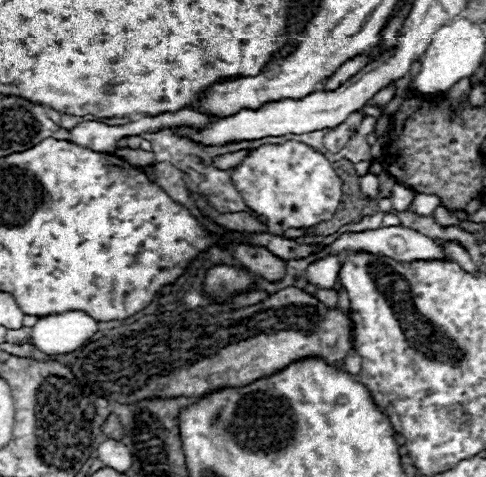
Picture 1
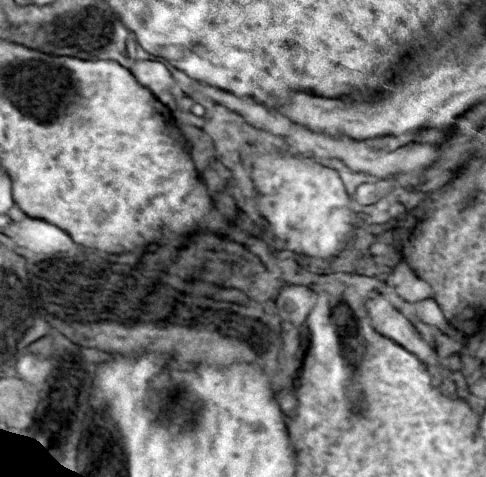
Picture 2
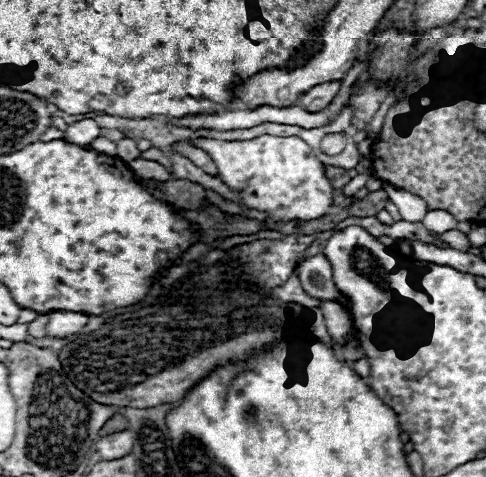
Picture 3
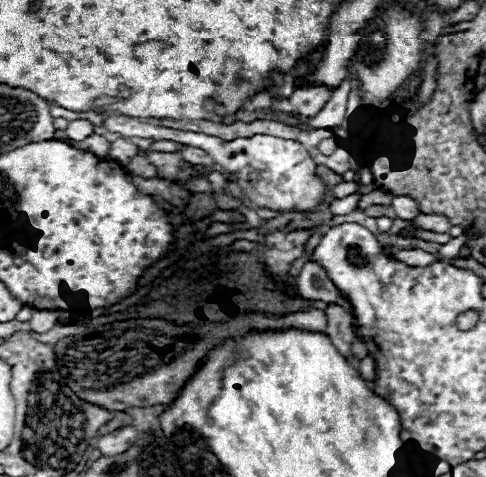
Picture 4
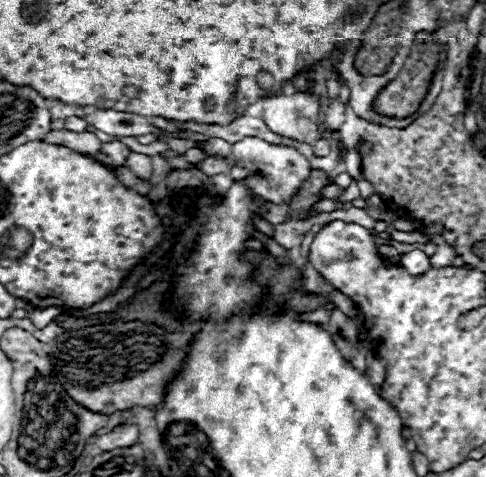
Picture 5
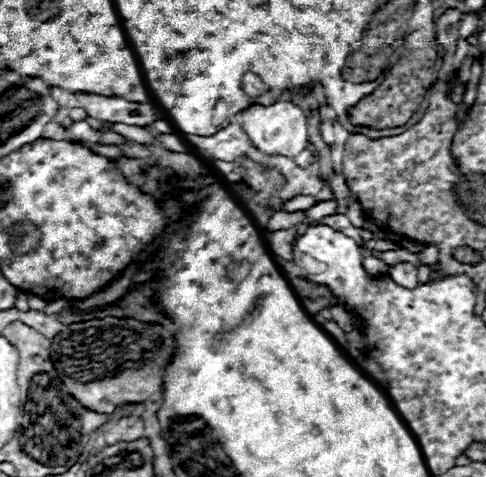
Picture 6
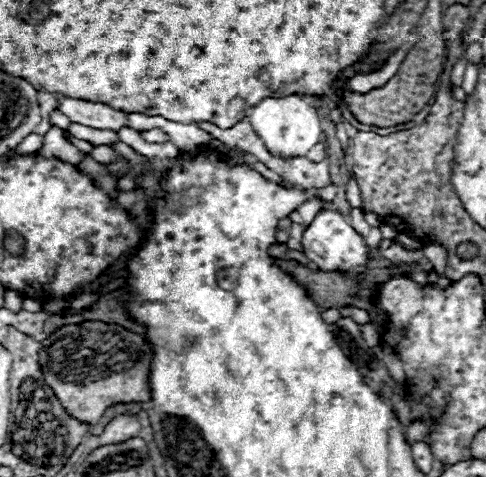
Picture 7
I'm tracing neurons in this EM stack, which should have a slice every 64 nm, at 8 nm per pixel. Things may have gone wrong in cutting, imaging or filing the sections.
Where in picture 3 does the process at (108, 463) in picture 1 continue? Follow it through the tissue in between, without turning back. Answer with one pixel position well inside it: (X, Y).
(115, 446)

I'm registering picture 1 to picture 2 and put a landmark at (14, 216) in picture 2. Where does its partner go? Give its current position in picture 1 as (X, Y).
(28, 322)

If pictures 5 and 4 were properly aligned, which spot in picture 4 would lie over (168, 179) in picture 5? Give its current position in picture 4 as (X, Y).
(168, 179)

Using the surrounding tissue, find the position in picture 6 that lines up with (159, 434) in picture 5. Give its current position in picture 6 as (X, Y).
(164, 431)

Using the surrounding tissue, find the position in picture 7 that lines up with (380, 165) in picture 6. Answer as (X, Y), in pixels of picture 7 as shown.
(391, 158)

